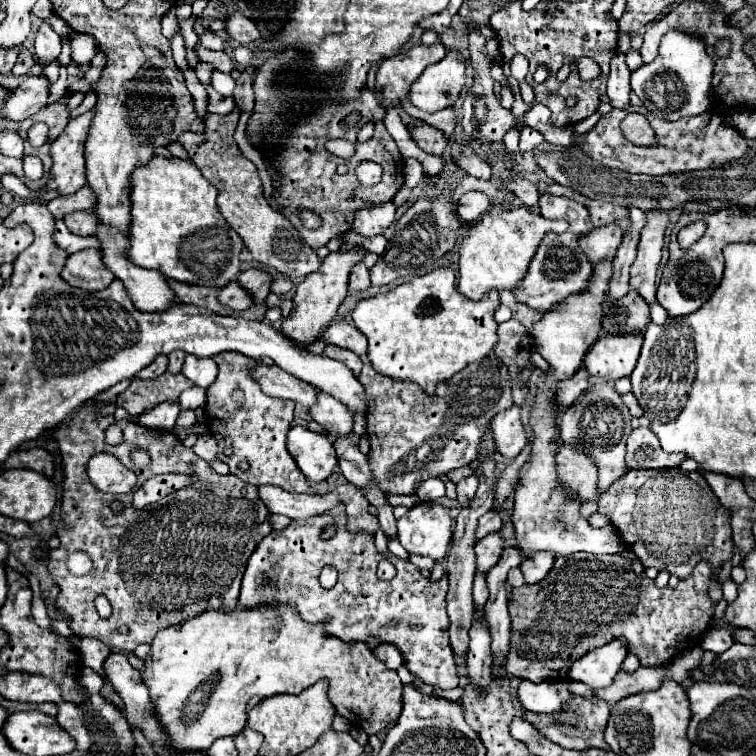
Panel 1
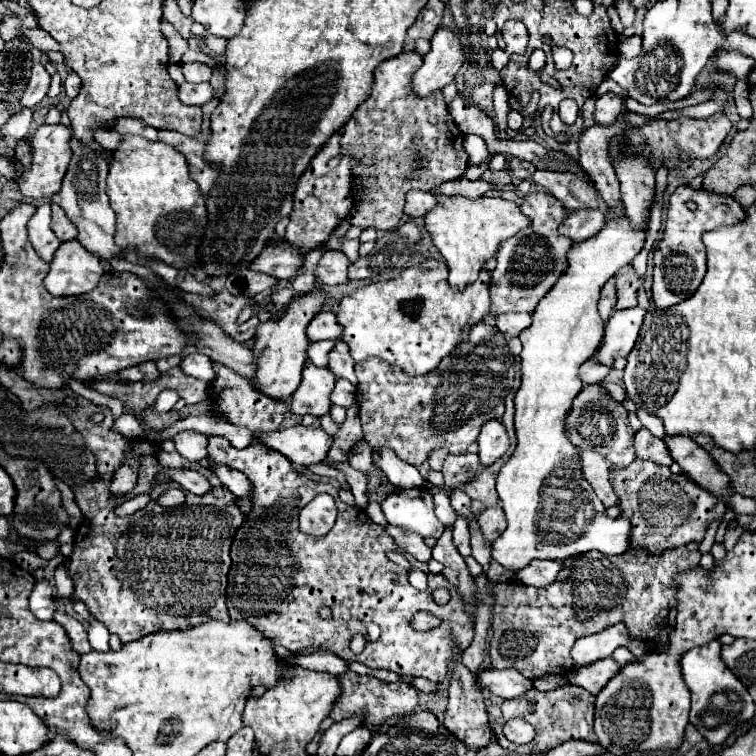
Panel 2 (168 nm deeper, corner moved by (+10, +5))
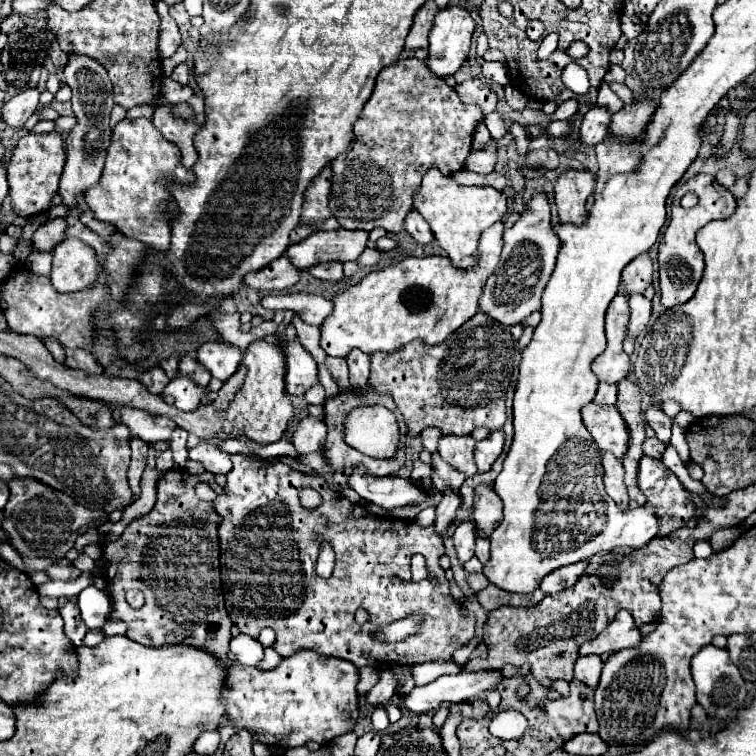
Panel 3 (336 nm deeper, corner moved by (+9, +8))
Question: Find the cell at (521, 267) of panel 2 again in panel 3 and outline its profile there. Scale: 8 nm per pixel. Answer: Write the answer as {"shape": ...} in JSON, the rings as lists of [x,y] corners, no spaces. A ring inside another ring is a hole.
{"shape":[[[535,193],[525,209],[519,213],[517,221],[503,233],[503,253],[497,271],[487,279],[483,295],[479,299],[479,309],[489,317],[497,319],[501,325],[517,325],[533,311],[541,309],[541,293],[555,269],[559,255],[559,237],[551,225],[551,203],[547,193]]]}

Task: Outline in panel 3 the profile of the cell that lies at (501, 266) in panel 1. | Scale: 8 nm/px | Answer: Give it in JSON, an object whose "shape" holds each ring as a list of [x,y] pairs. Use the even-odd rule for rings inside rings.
{"shape":[[[431,167],[421,183],[419,193],[413,197],[413,207],[425,217],[429,223],[435,241],[447,253],[453,267],[469,269],[475,267],[478,258],[475,253],[478,249],[479,235],[497,221],[507,217],[507,199],[501,191],[493,187],[463,187],[457,185],[451,177],[439,173],[439,169]]]}

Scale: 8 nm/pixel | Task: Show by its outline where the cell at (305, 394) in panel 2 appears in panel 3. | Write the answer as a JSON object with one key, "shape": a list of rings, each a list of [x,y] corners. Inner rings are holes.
{"shape":[[[295,339],[285,347],[287,355],[287,393],[293,397],[303,397],[313,383],[319,383],[319,369],[313,355]]]}

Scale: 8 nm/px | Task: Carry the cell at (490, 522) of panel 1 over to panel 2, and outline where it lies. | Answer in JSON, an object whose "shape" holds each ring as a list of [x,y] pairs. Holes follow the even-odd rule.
{"shape":[[[456,518],[452,532],[454,532],[454,544],[456,544],[458,552],[464,558],[470,556],[470,532],[468,532],[468,524],[464,522],[464,518]]]}

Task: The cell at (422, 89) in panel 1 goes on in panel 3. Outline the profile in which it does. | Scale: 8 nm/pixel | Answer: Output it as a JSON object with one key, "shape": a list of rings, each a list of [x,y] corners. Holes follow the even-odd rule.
{"shape":[[[445,7],[433,23],[429,33],[429,57],[425,65],[437,77],[449,77],[459,71],[467,59],[475,21],[463,7]]]}

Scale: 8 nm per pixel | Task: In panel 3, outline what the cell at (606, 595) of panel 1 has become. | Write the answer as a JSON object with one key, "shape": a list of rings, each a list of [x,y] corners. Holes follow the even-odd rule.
{"shape":[[[683,527],[667,537],[655,537],[641,549],[629,555],[597,553],[589,559],[585,575],[565,591],[545,595],[533,607],[501,605],[487,613],[483,627],[483,643],[489,649],[489,667],[503,669],[505,665],[531,665],[531,675],[545,687],[555,679],[571,681],[573,665],[579,659],[579,645],[595,639],[615,617],[617,611],[627,609],[637,627],[659,621],[661,599],[659,585],[667,571],[693,559],[693,545],[697,539],[689,527]]]}

